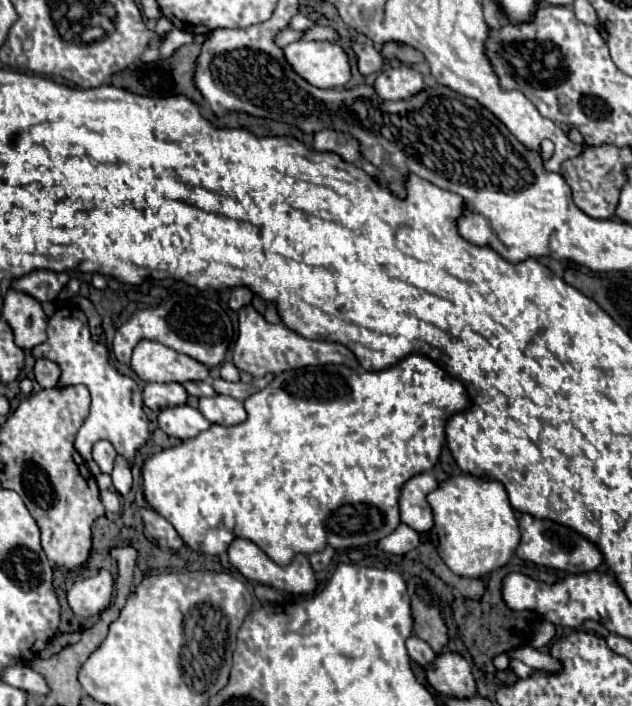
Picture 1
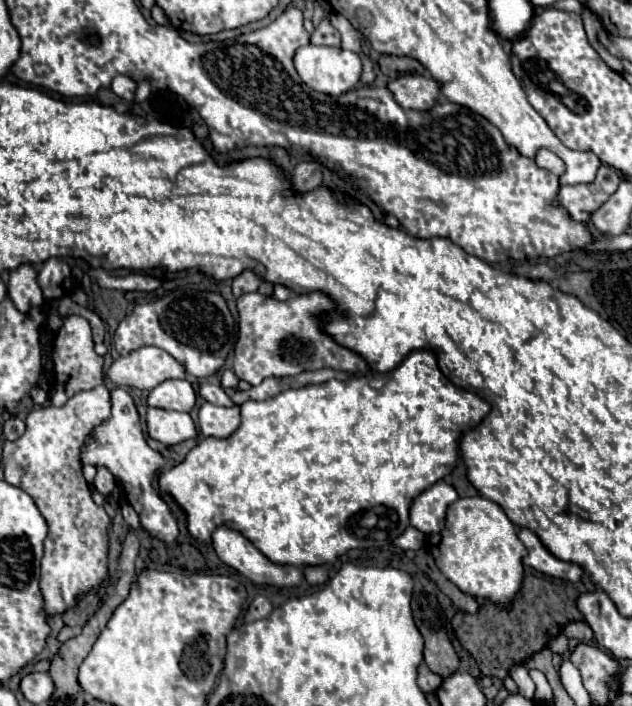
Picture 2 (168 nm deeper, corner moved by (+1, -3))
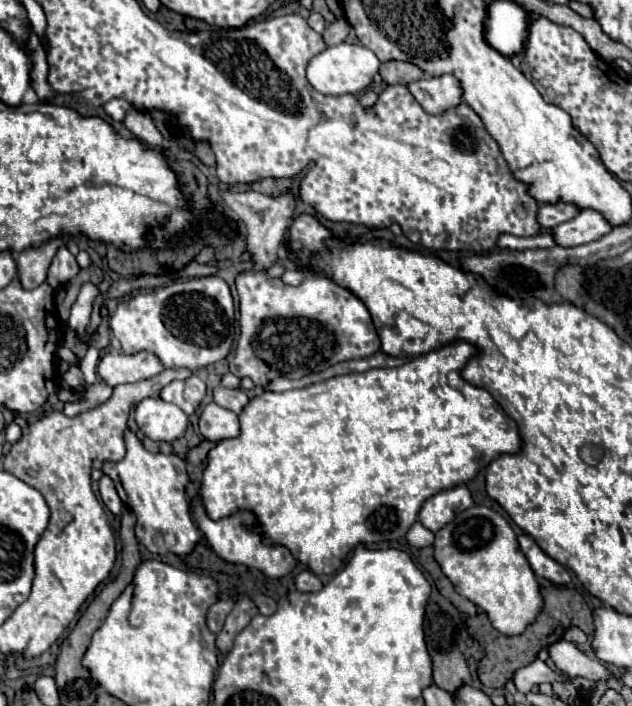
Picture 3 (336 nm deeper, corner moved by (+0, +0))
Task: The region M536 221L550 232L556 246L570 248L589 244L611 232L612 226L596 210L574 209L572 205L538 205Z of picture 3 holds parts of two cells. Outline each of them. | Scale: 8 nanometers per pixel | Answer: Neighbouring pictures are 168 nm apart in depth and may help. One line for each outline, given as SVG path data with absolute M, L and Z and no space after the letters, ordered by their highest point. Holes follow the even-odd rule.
M538 205L536 221L542 226L543 231L548 231L562 222L575 218L576 214L578 211L572 205Z
M580 210L575 218L548 230L556 246L570 248L589 244L611 232L612 226L596 210Z

